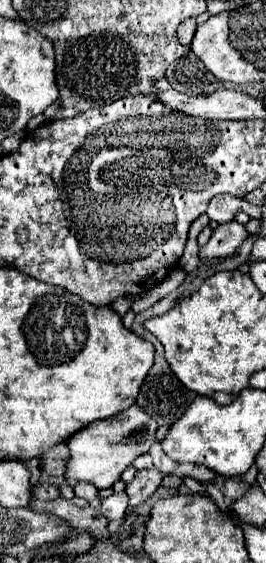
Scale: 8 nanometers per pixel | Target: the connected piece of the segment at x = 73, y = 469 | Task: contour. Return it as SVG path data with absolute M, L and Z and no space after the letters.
M136 404L124 410L122 414L116 414L106 420L98 420L88 424L86 428L78 430L68 438L68 450L70 458L66 460L66 472L64 478L68 484L78 482L90 482L98 490L112 488L122 472L140 456L150 450L150 446L156 442L156 428L158 424L154 418L150 418L146 412L142 412Z

